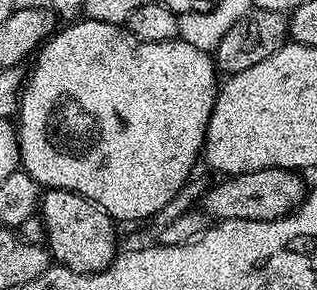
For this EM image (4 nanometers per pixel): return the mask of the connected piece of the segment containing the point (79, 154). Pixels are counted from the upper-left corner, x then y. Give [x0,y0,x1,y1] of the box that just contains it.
[16,19,218,222]

